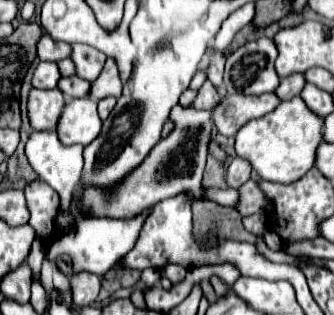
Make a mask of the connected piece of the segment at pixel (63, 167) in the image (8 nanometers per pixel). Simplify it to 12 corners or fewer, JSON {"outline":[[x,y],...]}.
{"outline":[[55,130],[31,132],[25,156],[57,194],[59,232],[69,212],[83,148],[65,146]]}

